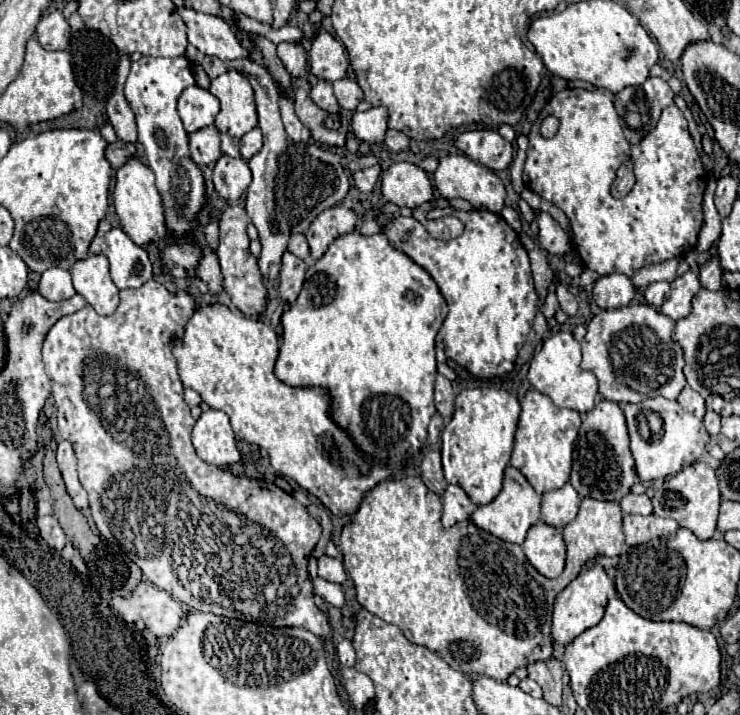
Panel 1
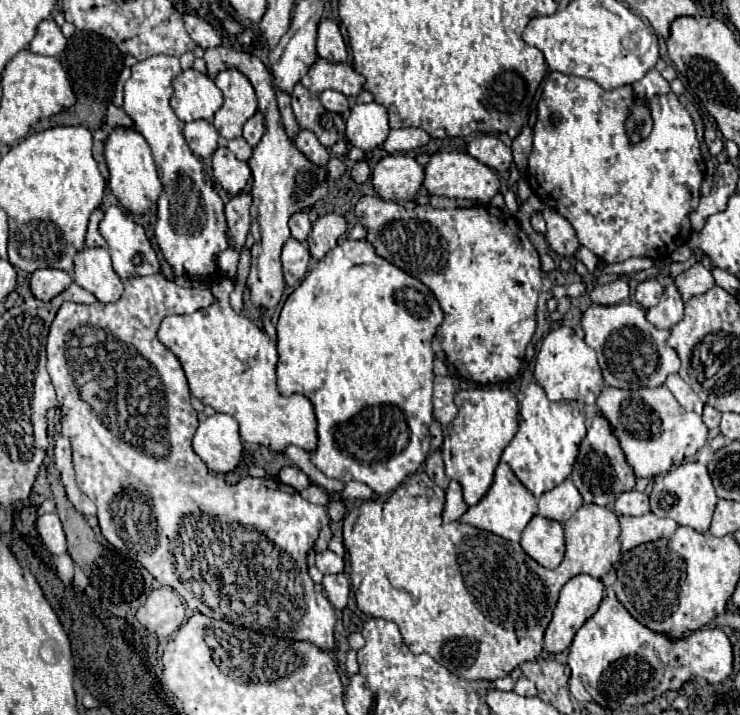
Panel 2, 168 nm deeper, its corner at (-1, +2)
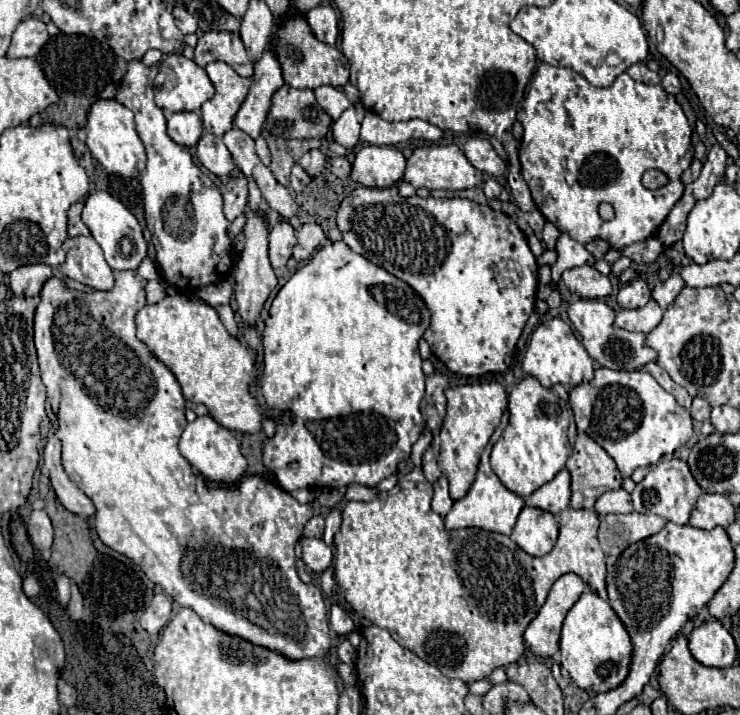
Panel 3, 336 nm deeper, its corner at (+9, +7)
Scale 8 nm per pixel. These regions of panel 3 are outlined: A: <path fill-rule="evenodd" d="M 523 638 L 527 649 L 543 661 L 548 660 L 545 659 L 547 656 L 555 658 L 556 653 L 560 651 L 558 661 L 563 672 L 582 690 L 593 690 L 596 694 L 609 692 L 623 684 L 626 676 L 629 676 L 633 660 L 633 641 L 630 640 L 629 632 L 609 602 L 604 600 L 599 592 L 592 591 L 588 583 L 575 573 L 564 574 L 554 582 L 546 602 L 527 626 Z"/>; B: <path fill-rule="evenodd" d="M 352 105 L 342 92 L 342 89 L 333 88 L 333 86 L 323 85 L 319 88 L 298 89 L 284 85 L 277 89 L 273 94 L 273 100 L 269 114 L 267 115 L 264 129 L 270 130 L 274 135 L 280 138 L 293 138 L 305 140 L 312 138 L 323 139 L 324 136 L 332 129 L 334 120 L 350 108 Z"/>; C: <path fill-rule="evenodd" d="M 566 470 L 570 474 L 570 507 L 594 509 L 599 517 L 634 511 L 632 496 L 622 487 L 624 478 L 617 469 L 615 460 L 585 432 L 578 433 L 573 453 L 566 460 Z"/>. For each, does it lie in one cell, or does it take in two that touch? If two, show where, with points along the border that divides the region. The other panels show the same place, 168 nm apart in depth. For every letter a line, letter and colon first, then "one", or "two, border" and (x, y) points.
A: two, border (589, 588), (572, 604), (562, 622), (558, 641), (560, 650)
B: two, border (314, 90), (314, 98), (318, 105), (333, 120)
C: two, border (621, 487), (605, 491), (593, 504), (594, 508)

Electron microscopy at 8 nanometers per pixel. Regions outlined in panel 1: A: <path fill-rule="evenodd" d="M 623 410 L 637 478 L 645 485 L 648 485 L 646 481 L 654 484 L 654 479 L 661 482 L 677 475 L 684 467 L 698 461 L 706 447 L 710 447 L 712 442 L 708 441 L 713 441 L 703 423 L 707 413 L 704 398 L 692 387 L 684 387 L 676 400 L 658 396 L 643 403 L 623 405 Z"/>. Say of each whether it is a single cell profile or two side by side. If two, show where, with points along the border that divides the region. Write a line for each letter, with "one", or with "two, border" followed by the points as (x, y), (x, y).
A: two, border (676, 400), (686, 410), (693, 412), (699, 418), (703, 417)

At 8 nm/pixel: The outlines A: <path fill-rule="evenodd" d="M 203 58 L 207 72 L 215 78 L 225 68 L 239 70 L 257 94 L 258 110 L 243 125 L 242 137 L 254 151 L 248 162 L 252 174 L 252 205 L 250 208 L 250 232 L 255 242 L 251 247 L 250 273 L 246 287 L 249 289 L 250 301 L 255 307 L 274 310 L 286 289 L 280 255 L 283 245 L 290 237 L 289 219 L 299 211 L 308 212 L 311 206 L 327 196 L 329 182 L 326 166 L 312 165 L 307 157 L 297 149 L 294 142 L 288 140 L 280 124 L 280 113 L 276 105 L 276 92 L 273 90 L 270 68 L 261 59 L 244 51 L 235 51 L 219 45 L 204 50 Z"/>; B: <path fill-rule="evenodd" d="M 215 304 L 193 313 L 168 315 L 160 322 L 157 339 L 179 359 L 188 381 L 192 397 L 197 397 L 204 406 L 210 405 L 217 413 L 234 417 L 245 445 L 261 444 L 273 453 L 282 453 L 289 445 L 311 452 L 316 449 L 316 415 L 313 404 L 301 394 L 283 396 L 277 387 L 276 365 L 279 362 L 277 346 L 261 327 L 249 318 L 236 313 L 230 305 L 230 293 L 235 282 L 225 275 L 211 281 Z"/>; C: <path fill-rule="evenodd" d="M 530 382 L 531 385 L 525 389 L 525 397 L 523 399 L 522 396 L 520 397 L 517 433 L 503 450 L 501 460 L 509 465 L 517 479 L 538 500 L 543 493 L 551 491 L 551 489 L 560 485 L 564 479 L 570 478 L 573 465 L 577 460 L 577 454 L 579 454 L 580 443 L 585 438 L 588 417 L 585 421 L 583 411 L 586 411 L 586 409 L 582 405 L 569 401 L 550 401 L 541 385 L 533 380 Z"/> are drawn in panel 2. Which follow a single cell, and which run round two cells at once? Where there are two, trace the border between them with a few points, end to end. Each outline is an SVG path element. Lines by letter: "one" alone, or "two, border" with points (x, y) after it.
A: two, border (258, 110), (264, 116), (265, 129), (254, 148)
B: one
C: one

